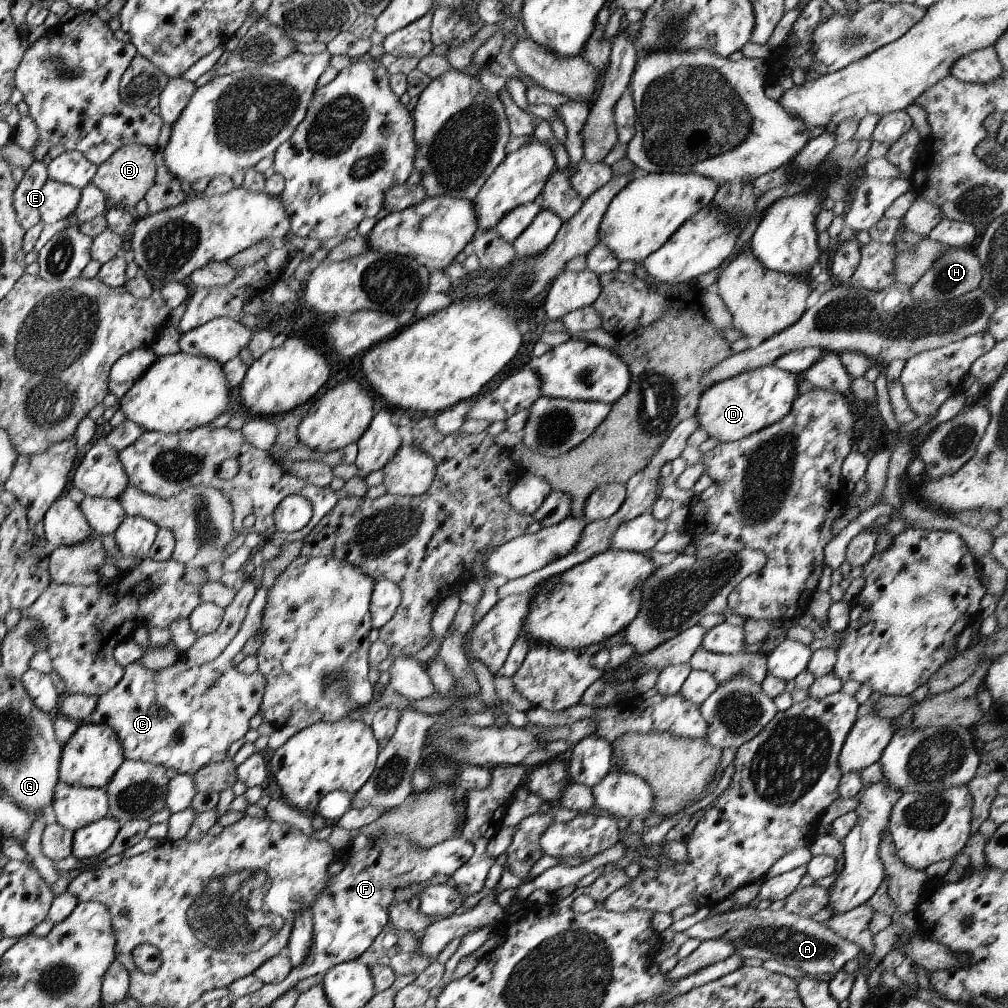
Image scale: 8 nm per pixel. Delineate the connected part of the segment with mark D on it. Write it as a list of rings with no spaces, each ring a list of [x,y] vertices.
[[[766,365],[729,379],[717,382],[701,392],[696,409],[696,420],[708,437],[719,443],[740,440],[784,418],[798,396],[797,373],[781,371]]]

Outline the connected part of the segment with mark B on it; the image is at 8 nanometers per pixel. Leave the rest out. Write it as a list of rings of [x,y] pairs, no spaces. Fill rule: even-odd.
[[[141,144],[120,146],[104,163],[96,167],[95,174],[90,180],[91,184],[111,202],[109,206],[127,211],[133,209],[136,203],[144,198],[147,190],[154,184],[156,169],[153,151]]]

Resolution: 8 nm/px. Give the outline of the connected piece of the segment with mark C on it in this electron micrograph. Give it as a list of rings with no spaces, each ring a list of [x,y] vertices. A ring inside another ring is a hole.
[[[262,587],[256,588],[239,631],[223,652],[210,662],[186,668],[186,664],[180,660],[168,668],[157,671],[145,668],[138,661],[127,664],[122,669],[121,678],[115,686],[98,697],[99,700],[89,716],[89,721],[106,724],[115,732],[125,759],[149,762],[163,766],[165,769],[173,768],[177,773],[191,776],[207,764],[223,761],[228,746],[241,739],[248,731],[249,719],[259,711],[264,694],[262,674],[258,672],[249,675],[241,674],[233,666],[232,658],[237,653],[241,653],[243,645],[250,636],[258,633],[265,600],[266,590]]]

